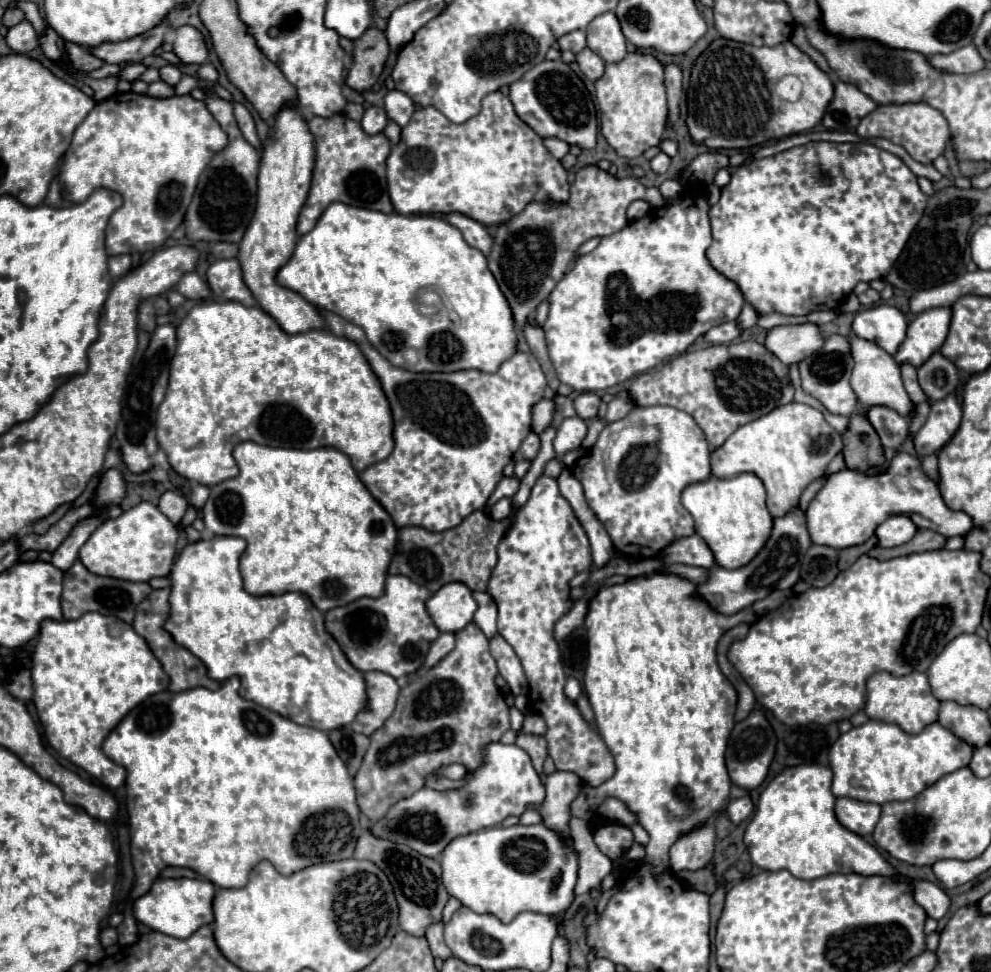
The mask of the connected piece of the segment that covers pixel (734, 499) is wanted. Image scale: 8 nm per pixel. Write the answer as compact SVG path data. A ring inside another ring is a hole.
M741 474L733 480L709 478L683 490L683 506L695 520L697 534L707 542L721 568L741 568L749 564L771 536L773 518L765 506L765 488L755 474Z

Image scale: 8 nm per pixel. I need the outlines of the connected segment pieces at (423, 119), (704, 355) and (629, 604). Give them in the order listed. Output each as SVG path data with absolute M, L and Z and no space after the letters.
M491 92L483 98L483 108L477 116L463 124L453 124L435 108L417 108L411 122L401 130L401 142L387 158L387 184L395 212L399 214L465 214L483 226L499 226L511 216L523 212L529 202L567 204L569 182L567 170L545 148L537 136L513 110L513 104L501 92Z
M747 340L691 350L669 360L661 370L639 374L629 384L637 406L673 406L695 418L707 436L711 450L719 448L739 426L757 420L777 406L793 400L789 368L765 346Z
M653 572L649 576L635 576L629 578L621 584L613 584L607 588L599 588L597 594L591 598L589 602L589 612L585 616L585 628L587 628L587 638L589 638L589 658L587 658L587 670L585 670L585 692L587 698L593 706L595 712L595 724L597 724L597 732L601 734L603 742L607 744L609 752L615 758L617 764L617 772L611 780L607 780L605 784L597 786L597 788L589 788L585 786L581 790L581 794L577 796L577 800L571 804L571 812L577 818L589 820L591 814L595 812L597 804L603 798L615 796L619 800L623 800L631 812L637 814L639 824L649 832L651 840L647 844L647 856L645 862L651 864L651 868L659 868L659 872L667 872L669 870L669 848L671 844L685 832L693 830L695 826L701 826L703 822L707 822L711 818L711 814L715 814L719 808L723 808L723 804L729 800L729 788L731 788L731 780L725 768L725 750L727 750L727 740L733 728L733 714L735 714L735 704L737 704L737 692L733 688L733 684L721 674L719 666L717 666L717 642L723 636L723 632L727 632L729 628L745 622L751 624L757 618L757 614L749 608L745 608L743 612L735 612L735 616L719 616L719 612L711 612L711 608L707 608L707 604L703 604L703 600L695 600L695 584L679 574L665 574L665 572Z

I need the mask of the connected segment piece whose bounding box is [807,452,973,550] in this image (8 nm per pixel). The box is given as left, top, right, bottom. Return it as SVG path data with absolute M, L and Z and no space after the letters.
M897 452L889 468L875 476L849 468L831 474L825 486L809 504L807 528L813 544L823 544L841 550L863 544L873 536L875 528L885 518L895 514L903 514L915 526L935 530L947 538L963 536L973 528L973 522L965 512L953 512L945 506L943 498L939 496L937 484L923 472L921 460L907 452Z

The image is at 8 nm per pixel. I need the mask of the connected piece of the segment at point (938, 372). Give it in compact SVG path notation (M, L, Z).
M935 352L927 362L923 362L917 368L917 376L919 376L919 386L923 388L923 392L931 402L955 394L961 386L961 376L957 366L951 360L943 358L941 352Z

